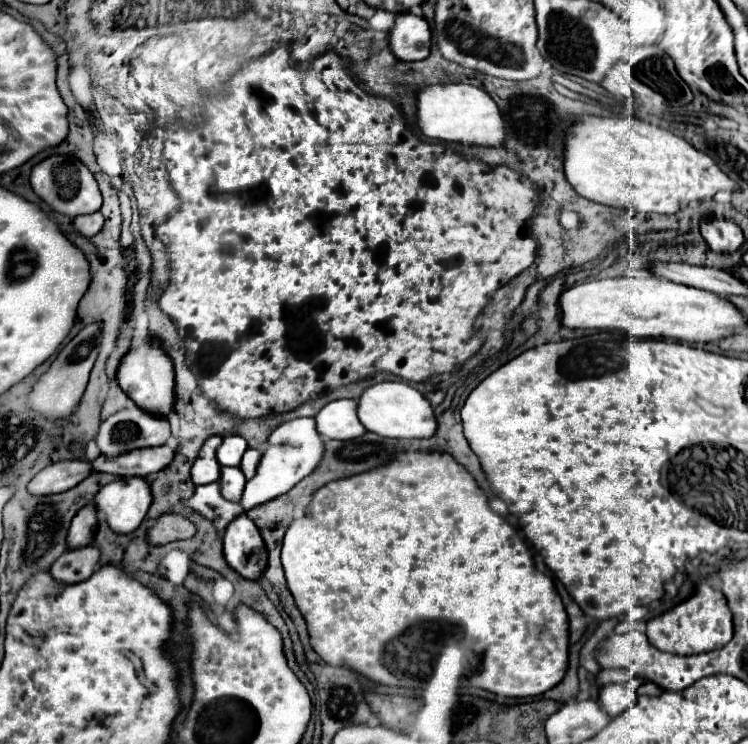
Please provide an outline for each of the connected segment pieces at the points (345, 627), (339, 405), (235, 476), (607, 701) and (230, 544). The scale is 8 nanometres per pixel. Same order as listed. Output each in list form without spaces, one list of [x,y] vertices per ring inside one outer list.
[[[408,451],[398,453],[382,467],[374,467],[372,471],[364,471],[346,479],[332,481],[314,493],[312,503],[306,509],[306,515],[296,519],[284,537],[282,545],[282,565],[286,569],[286,583],[296,601],[298,611],[302,613],[312,649],[328,663],[328,665],[346,665],[352,671],[378,681],[382,685],[394,687],[414,687],[424,689],[430,673],[434,671],[434,661],[446,649],[456,649],[456,657],[460,655],[460,669],[466,677],[466,687],[480,687],[504,697],[536,697],[544,691],[558,685],[568,667],[568,617],[562,605],[560,595],[556,593],[554,581],[536,569],[532,551],[518,535],[518,531],[496,511],[490,509],[488,497],[484,489],[478,487],[474,477],[462,467],[454,457],[440,451]]]
[[[338,399],[322,407],[322,411],[314,417],[316,431],[328,439],[356,439],[364,435],[364,427],[356,419],[356,401],[354,399]]]
[[[222,467],[220,469],[220,493],[228,501],[240,501],[240,495],[244,491],[246,479],[238,467]]]
[[[634,677],[630,679],[628,683],[600,687],[598,700],[602,709],[604,709],[610,717],[620,715],[620,713],[626,711],[632,703],[636,703],[636,699],[638,699],[638,688],[643,683],[643,679]]]
[[[244,513],[234,517],[224,531],[224,555],[232,569],[248,579],[260,577],[260,567],[264,567],[266,551],[260,531],[256,531],[252,519]]]

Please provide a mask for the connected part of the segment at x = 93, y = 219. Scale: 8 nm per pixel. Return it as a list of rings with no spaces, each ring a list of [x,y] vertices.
[[[100,211],[90,213],[90,215],[80,215],[80,217],[76,217],[74,225],[76,225],[76,229],[78,229],[82,235],[86,235],[86,237],[94,237],[94,235],[102,229],[102,225],[104,225],[104,217],[102,217]]]

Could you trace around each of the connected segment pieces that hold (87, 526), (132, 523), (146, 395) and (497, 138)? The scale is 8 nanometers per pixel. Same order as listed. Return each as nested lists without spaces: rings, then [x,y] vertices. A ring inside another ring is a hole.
[[[86,505],[84,509],[80,509],[78,515],[72,519],[72,527],[68,533],[68,547],[86,547],[88,543],[92,543],[96,525],[98,519],[94,505]]]
[[[144,477],[116,479],[100,489],[94,499],[96,509],[106,517],[116,533],[132,533],[142,523],[152,503],[150,483]]]
[[[150,337],[140,347],[130,349],[130,353],[122,359],[122,365],[118,369],[118,385],[122,387],[122,391],[136,405],[164,417],[168,417],[172,411],[172,379],[174,375],[172,363],[168,363],[168,355],[164,355],[164,351],[160,351],[160,347],[156,347],[156,343],[152,343]]]
[[[468,83],[428,85],[420,89],[416,95],[416,123],[428,139],[470,147],[502,147],[508,137],[508,127],[496,101],[482,87]]]

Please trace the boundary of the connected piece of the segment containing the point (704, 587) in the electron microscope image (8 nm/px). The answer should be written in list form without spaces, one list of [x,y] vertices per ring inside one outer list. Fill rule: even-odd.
[[[698,581],[694,593],[670,611],[646,623],[646,635],[652,645],[666,653],[698,655],[724,647],[732,639],[732,613],[728,611],[722,591],[712,589],[706,581]]]

